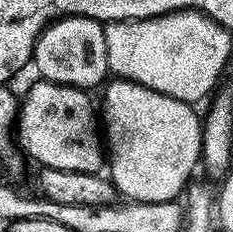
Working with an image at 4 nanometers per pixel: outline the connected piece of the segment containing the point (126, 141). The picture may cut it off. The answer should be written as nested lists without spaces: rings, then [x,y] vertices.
[[[113,80],[104,90],[103,134],[107,139],[107,170],[113,185],[117,187],[118,195],[134,203],[174,201],[190,185],[194,177],[193,169],[198,169],[201,160],[203,122],[199,114],[193,111],[196,109],[190,103],[180,102],[163,92],[155,92],[134,82]]]

